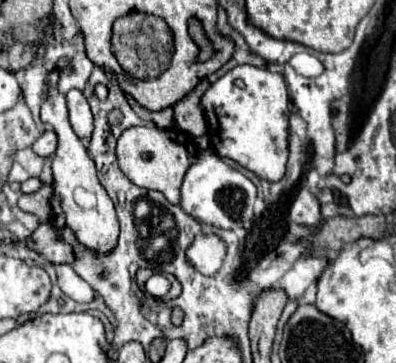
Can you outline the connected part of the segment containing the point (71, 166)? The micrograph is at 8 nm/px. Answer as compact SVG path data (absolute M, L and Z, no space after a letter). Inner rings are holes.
M51 86L47 100L41 106L41 120L45 124L49 124L55 130L55 134L59 136L59 146L51 158L53 160L53 178L55 178L53 198L51 198L53 224L59 230L65 226L73 228L81 244L85 244L91 250L107 252L115 246L115 238L119 236L119 222L115 216L115 208L113 208L109 194L99 184L95 162L89 158L83 140L73 132L67 114L69 112L67 112L65 94L57 92L57 88ZM57 208L59 208L59 214L57 214Z

